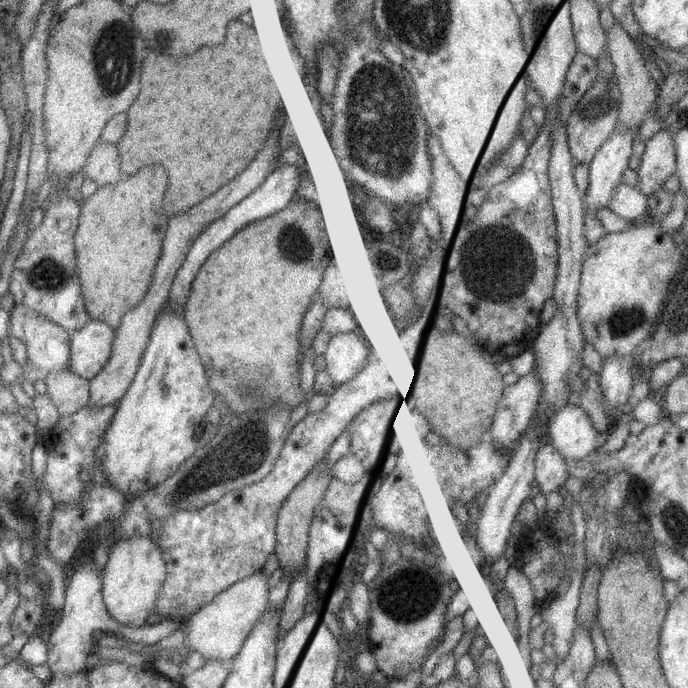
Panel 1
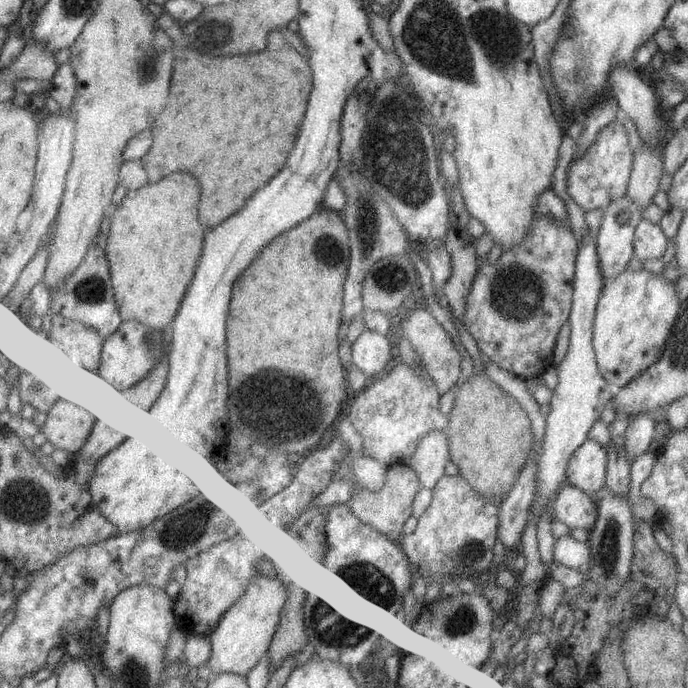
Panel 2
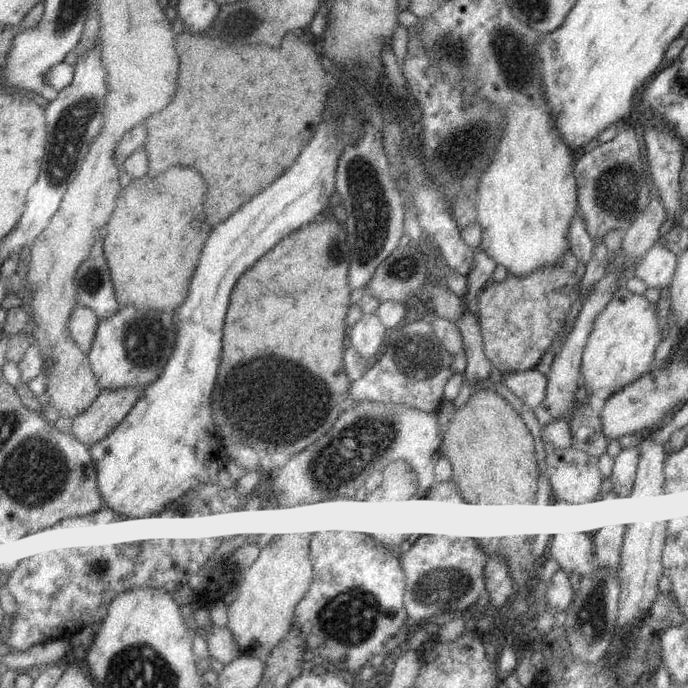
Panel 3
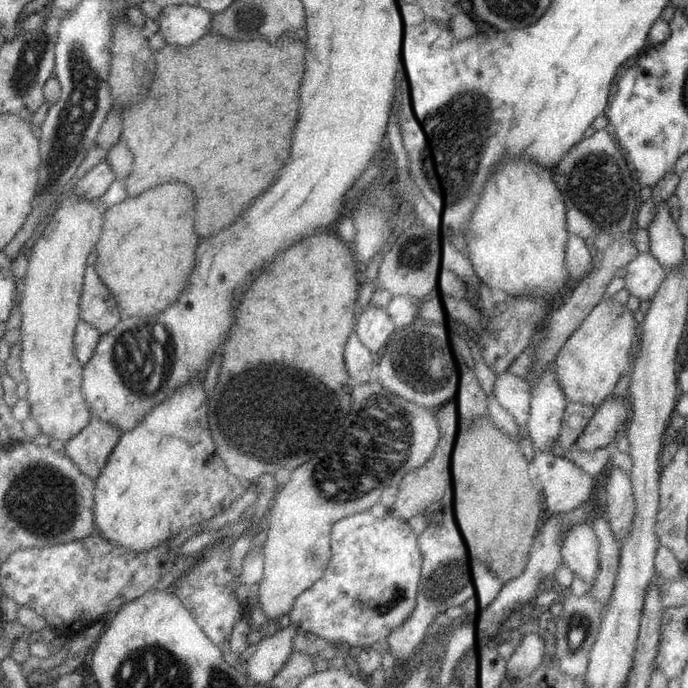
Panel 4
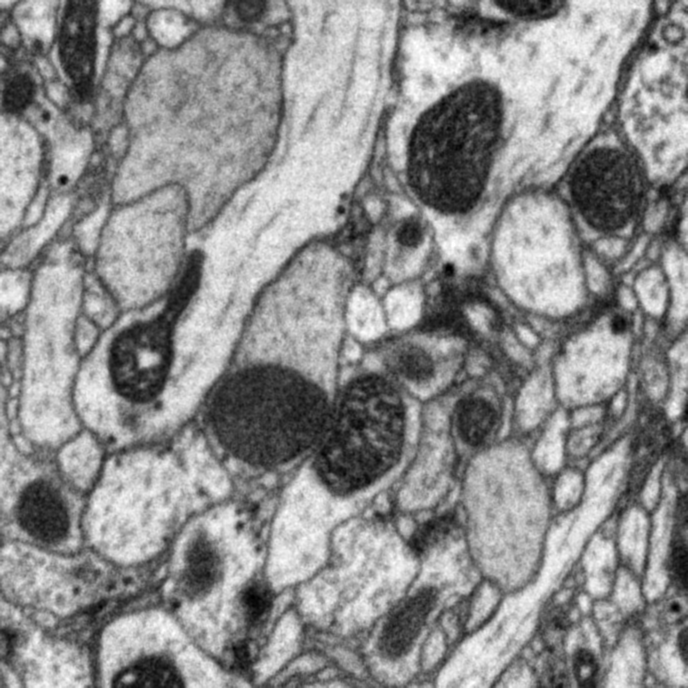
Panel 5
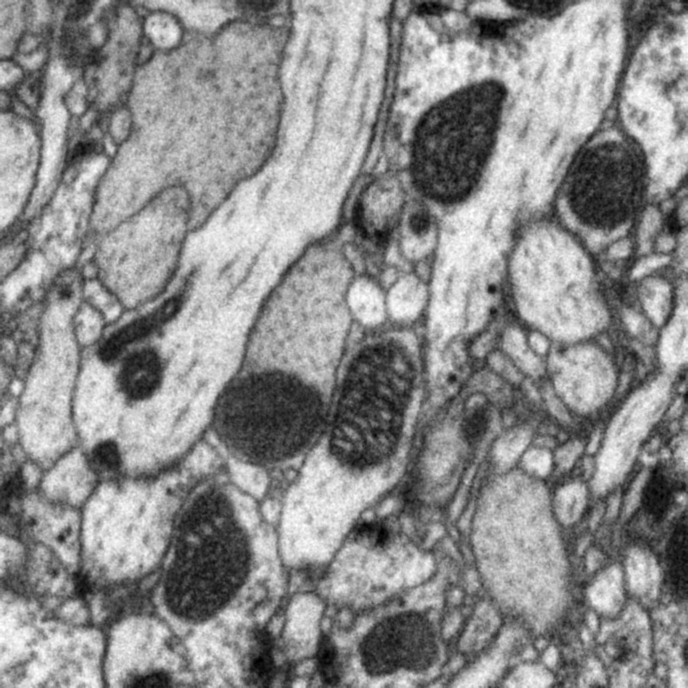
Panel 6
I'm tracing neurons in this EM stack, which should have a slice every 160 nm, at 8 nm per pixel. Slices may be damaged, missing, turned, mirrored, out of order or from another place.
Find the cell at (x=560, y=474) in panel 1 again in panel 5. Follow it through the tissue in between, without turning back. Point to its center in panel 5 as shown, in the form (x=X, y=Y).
(x=599, y=558)

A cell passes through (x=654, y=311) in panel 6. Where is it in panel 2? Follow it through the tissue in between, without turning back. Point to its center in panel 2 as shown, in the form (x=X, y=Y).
(x=649, y=241)

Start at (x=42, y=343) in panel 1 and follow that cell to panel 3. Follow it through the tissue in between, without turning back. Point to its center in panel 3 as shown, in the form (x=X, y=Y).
(x=83, y=323)

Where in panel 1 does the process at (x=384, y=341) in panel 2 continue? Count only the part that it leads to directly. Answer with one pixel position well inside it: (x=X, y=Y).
(x=346, y=354)

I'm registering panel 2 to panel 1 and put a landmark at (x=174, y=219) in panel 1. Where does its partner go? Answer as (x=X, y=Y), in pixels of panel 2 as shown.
(x=207, y=227)

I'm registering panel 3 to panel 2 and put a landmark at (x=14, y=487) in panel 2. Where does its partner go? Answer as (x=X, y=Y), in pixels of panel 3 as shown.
(x=23, y=453)

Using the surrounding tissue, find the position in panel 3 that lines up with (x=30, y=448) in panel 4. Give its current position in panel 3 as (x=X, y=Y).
(x=28, y=426)

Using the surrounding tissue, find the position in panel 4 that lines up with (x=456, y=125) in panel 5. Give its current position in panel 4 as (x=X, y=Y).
(x=447, y=126)

